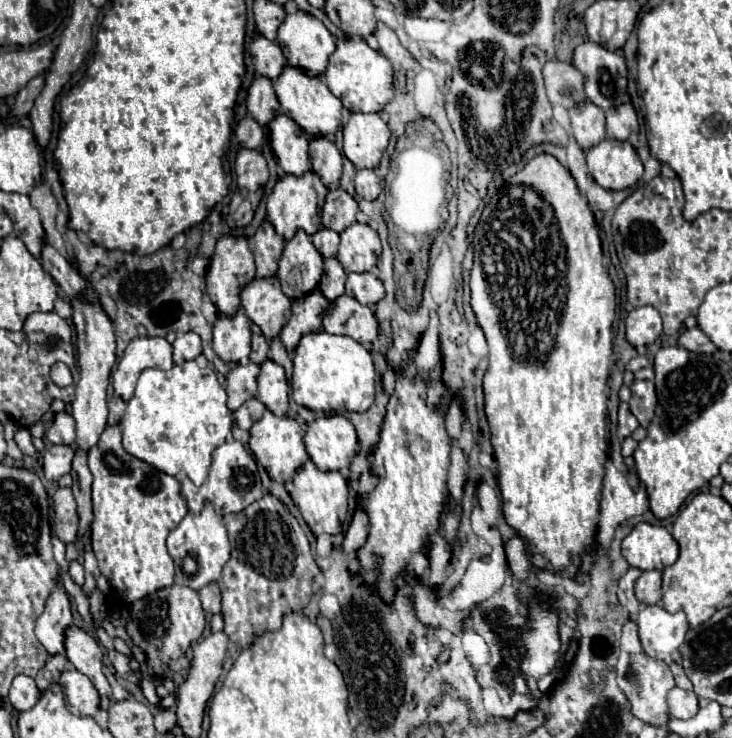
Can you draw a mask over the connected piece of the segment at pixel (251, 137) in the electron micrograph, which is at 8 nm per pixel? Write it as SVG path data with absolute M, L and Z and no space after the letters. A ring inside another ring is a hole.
M246 116L238 122L236 126L236 138L244 148L258 148L262 144L262 136L264 136L264 128L252 118Z

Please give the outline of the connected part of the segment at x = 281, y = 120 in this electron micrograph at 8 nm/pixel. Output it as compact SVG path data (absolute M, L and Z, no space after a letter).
M278 114L270 124L270 144L278 164L288 174L304 174L310 170L308 134L288 116Z

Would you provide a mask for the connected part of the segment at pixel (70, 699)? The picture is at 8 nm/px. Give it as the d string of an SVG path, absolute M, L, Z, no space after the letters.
M64 670L60 676L60 686L64 688L64 696L68 708L76 716L92 716L98 710L100 696L92 682L78 670Z

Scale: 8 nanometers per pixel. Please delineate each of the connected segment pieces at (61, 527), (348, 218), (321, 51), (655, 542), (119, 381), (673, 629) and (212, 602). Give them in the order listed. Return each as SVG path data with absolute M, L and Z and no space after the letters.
M58 488L54 494L54 530L56 536L64 542L76 542L76 526L78 526L78 514L76 514L76 502L70 488Z
M342 188L330 190L326 196L326 204L322 208L322 224L326 228L342 232L344 228L356 222L356 212L358 212L358 204L354 196L350 196Z
M308 12L286 14L278 28L278 44L282 46L288 62L300 62L308 74L324 72L328 56L334 52L336 42L328 28Z
M636 524L622 542L622 556L638 570L664 570L678 558L678 544L672 534L654 524Z
M134 338L112 374L114 392L128 402L134 396L136 380L142 370L170 370L172 366L172 346L166 342L166 338Z
M660 604L642 606L636 624L642 648L648 656L664 660L666 664L680 664L680 646L690 628L684 612L670 614Z
M218 584L204 586L204 590L200 590L198 594L200 594L200 600L202 600L204 612L210 612L210 614L218 614L220 612L220 590L218 590Z

